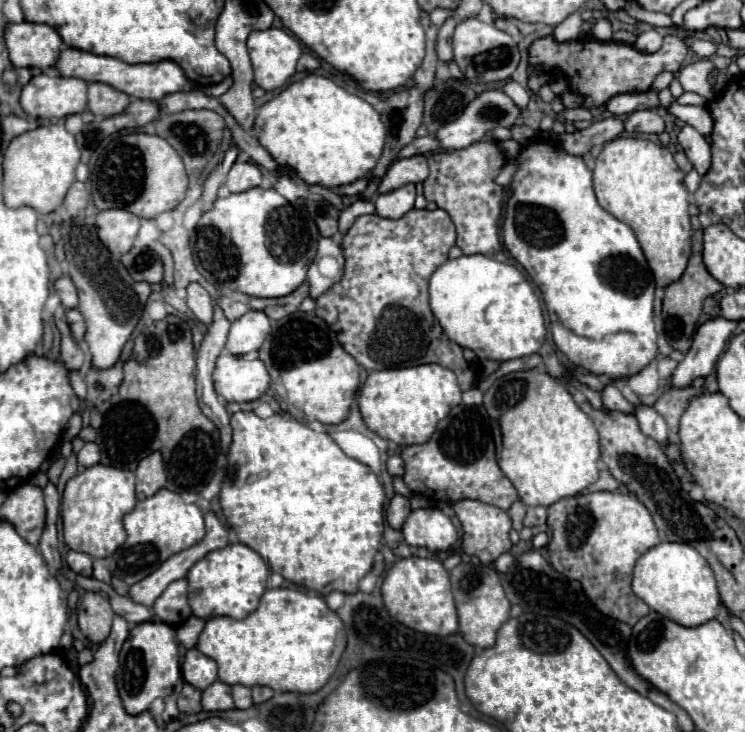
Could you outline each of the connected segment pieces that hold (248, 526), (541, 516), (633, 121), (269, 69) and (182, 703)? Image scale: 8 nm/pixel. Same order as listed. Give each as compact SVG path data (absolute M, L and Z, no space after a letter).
M254 412L232 414L234 434L232 434L232 444L228 448L228 464L234 466L234 474L230 474L228 484L224 484L220 490L220 506L226 516L226 522L236 532L238 540L250 546L252 550L256 550L264 558L264 562L272 568L272 572L282 574L286 580L300 584L308 590L314 590L318 594L328 594L334 590L344 592L344 594L354 594L358 592L358 582L370 572L372 560L380 548L380 538L384 532L384 498L386 498L384 488L378 476L368 466L364 466L362 462L356 462L354 458L348 458L326 432L314 432L312 428L302 424L302 420L299 421L290 420L284 414L274 414L270 418L258 418Z
M528 508L528 514L524 518L524 526L534 528L534 526L546 526L546 508Z
M636 110L626 120L626 132L642 132L642 134L662 134L664 118L656 110Z
M268 28L262 32L254 30L248 36L248 50L250 50L252 68L254 68L254 82L262 90L282 88L286 84L286 80L296 72L296 62L302 54L300 42L292 34L288 34L286 30L280 30L280 28Z
M184 684L182 692L178 696L178 708L180 708L180 712L186 712L186 714L200 712L202 710L202 706L200 706L200 690L196 690L190 684Z

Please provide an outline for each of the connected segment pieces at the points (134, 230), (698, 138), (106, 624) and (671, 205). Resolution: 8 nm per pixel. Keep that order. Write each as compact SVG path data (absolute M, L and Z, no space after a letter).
M120 208L102 210L98 212L96 228L100 240L112 254L126 254L132 248L134 238L138 234L140 218Z
M684 126L682 132L678 134L678 142L684 148L684 152L688 154L690 162L694 164L694 170L700 176L704 176L712 166L710 144L706 142L706 138L694 126Z
M86 592L78 602L78 624L82 634L90 640L100 644L108 638L112 628L114 610L108 600L104 600L96 592Z
M616 138L608 142L596 158L594 192L606 212L634 230L656 286L666 288L676 282L684 274L691 255L692 228L684 172L678 170L672 152L644 138Z

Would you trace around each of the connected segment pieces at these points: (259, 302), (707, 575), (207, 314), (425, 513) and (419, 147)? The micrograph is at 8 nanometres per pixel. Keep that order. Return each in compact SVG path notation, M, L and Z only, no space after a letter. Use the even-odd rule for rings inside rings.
M302 284L298 290L294 290L288 296L282 296L282 298L250 298L248 304L252 310L260 310L260 312L268 314L268 318L280 320L280 318L296 312L306 296L308 296L308 284Z
M660 542L642 554L634 568L632 590L654 612L682 626L700 626L712 620L720 610L720 594L714 572L710 570L708 562L684 542Z
M192 282L188 288L188 298L186 298L186 304L188 308L194 312L194 316L204 322L204 324L210 324L212 322L212 298L210 294L196 282Z
M438 508L412 510L410 516L404 520L402 534L410 546L434 552L448 550L458 538L452 520Z
M424 136L424 138L416 138L412 144L404 146L398 154L398 158L412 158L412 156L420 156L420 154L428 154L428 152L436 152L438 150L438 140L432 136Z

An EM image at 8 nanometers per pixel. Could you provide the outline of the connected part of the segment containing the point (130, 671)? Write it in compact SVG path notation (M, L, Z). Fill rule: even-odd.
M144 622L130 630L120 652L120 668L116 672L116 688L128 714L136 716L146 712L156 698L170 696L176 682L182 678L174 636L176 628L164 622Z

